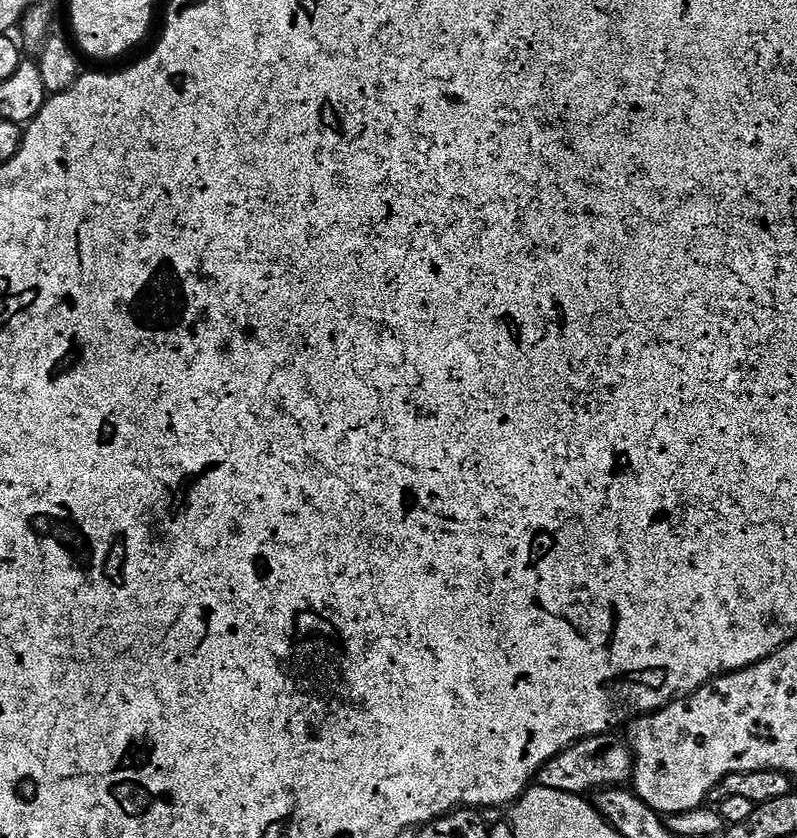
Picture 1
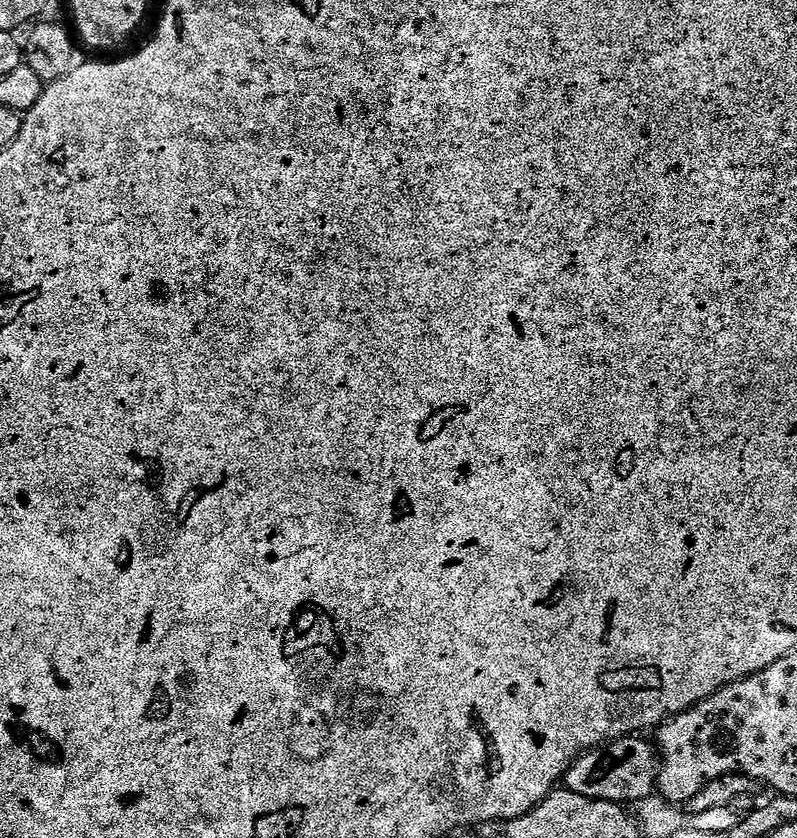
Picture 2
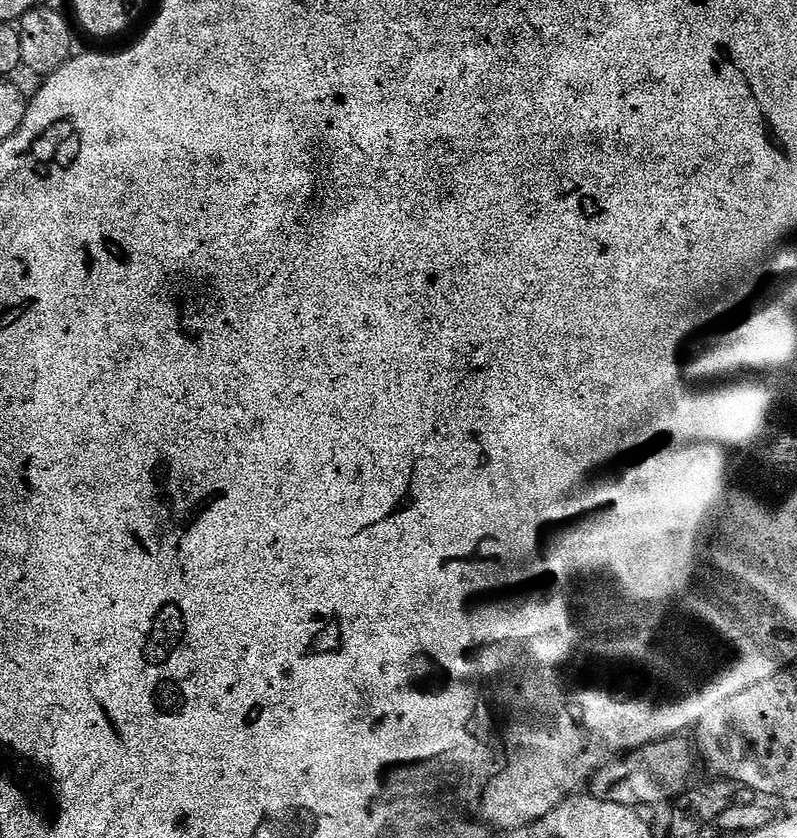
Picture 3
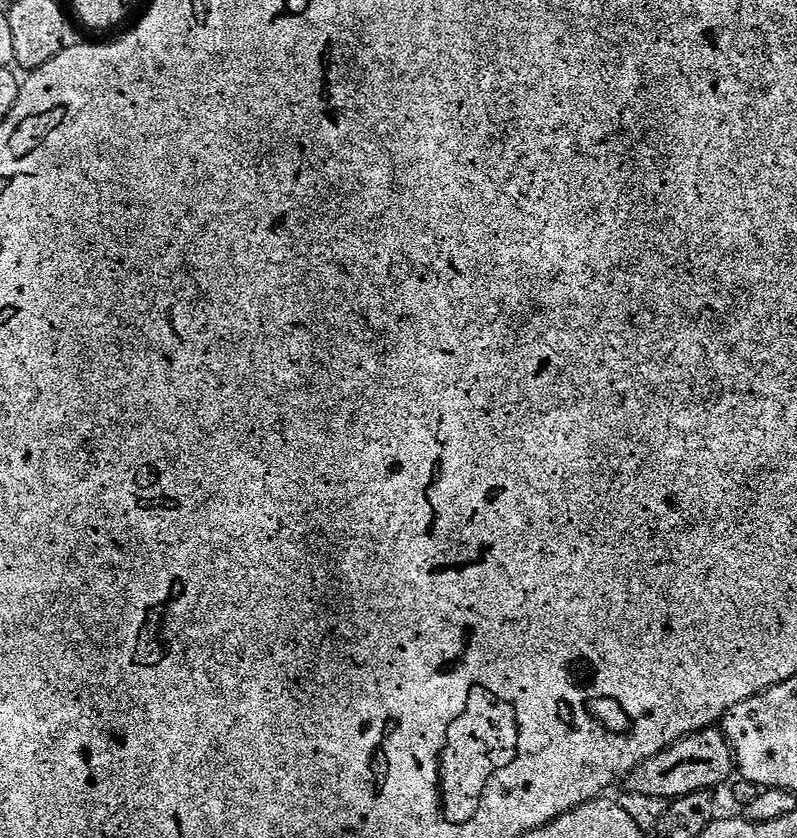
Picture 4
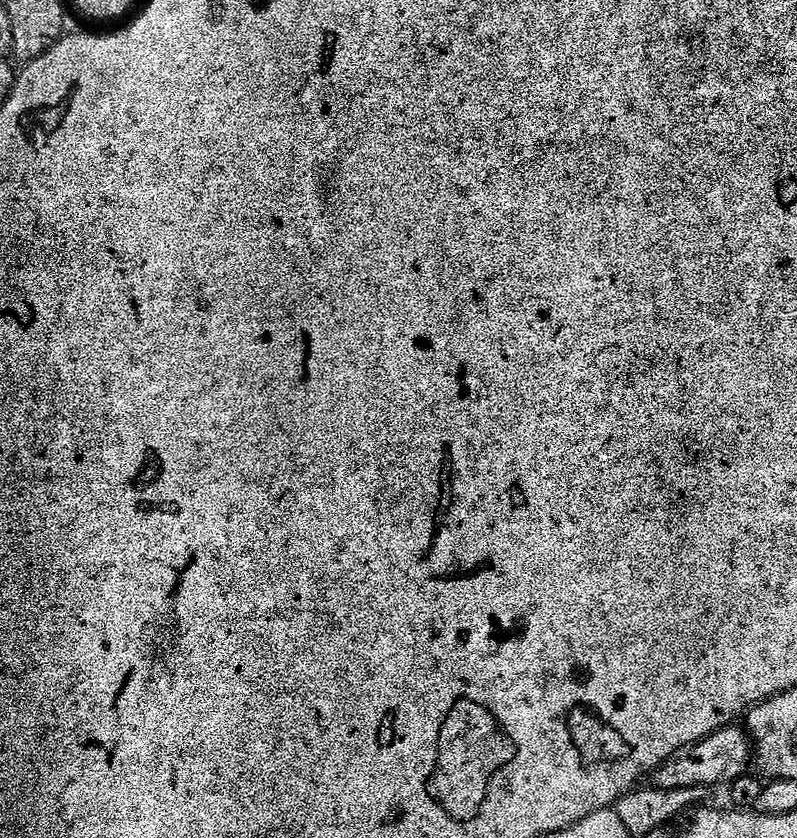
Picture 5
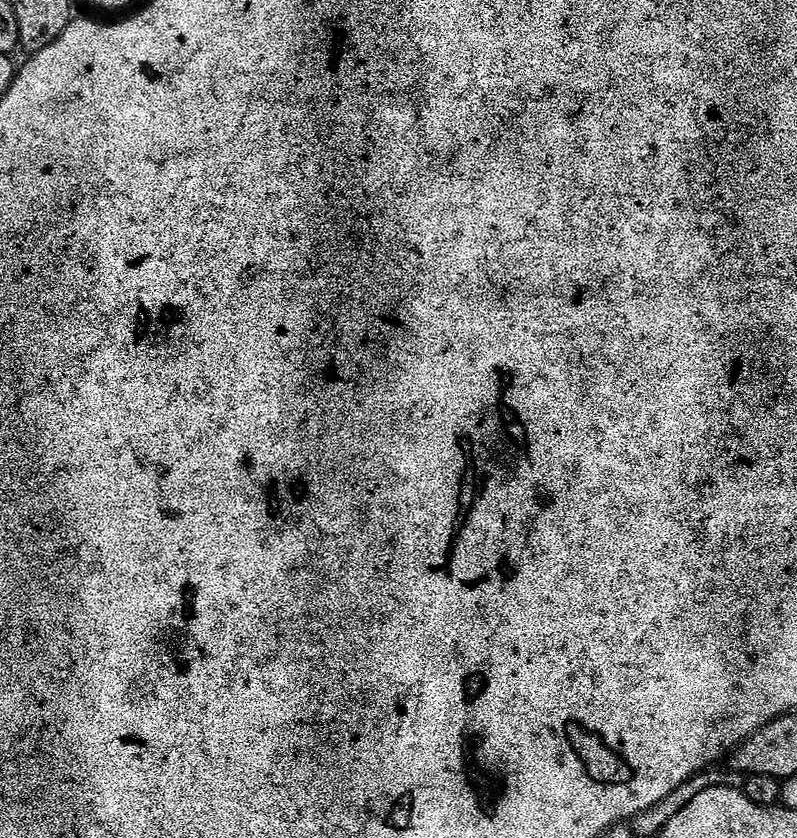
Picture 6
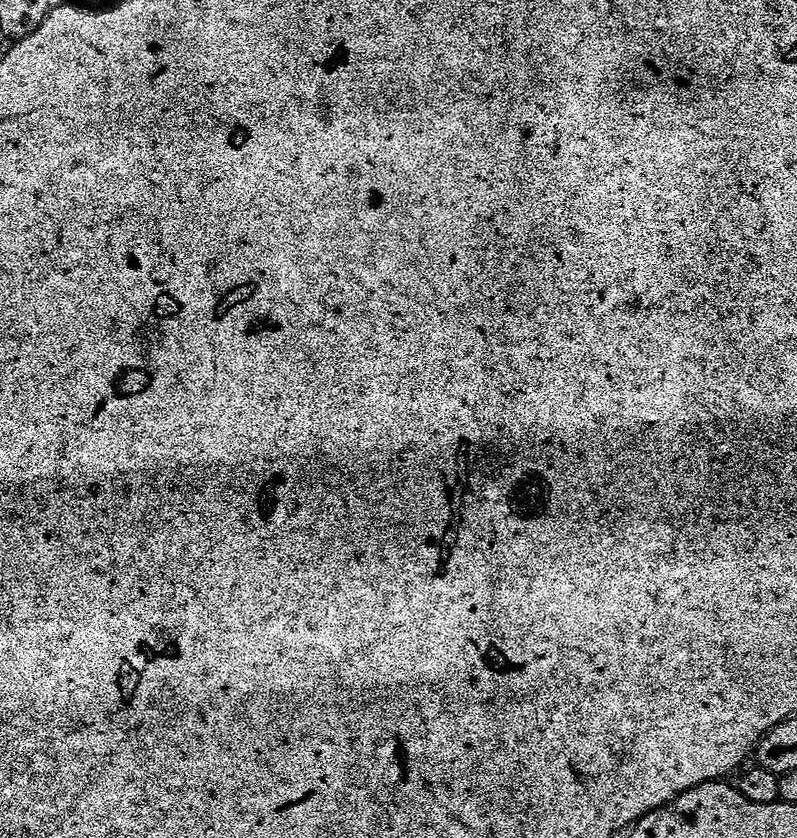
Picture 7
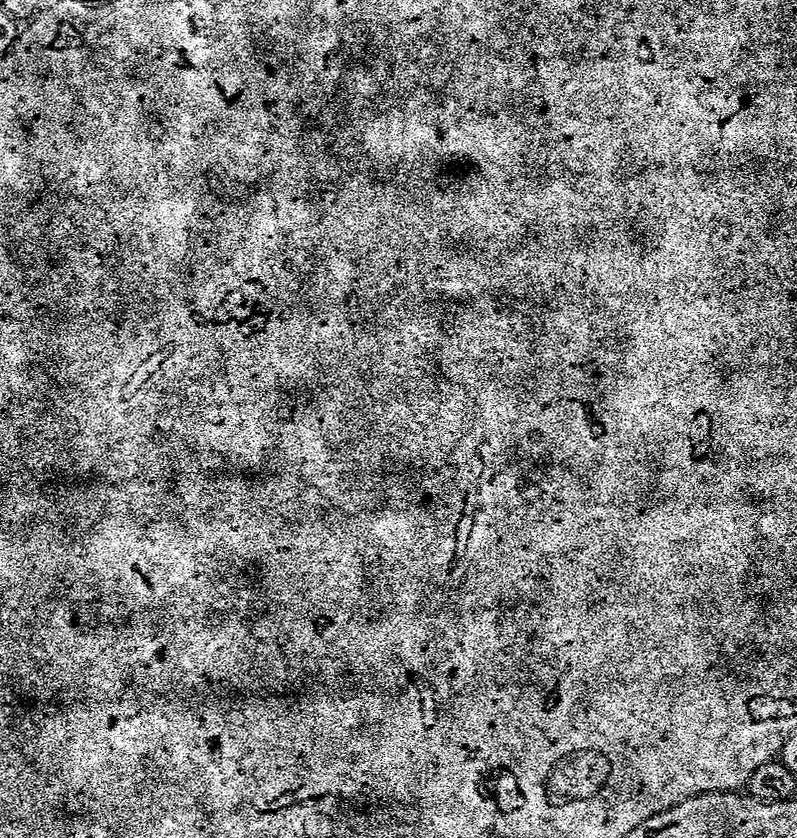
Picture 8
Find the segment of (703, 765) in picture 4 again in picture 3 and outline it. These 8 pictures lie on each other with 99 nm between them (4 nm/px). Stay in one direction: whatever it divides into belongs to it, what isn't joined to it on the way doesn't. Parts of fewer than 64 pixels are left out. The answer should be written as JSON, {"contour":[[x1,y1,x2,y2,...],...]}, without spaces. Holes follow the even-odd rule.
{"contour":[[679,735,672,736,669,740,650,742,638,750,609,760,592,775,590,795,602,802,615,802,618,806,637,810,675,801,676,797,688,791,693,783,692,775,696,772,696,764,698,765,698,753,693,741,684,739,688,738]]}

